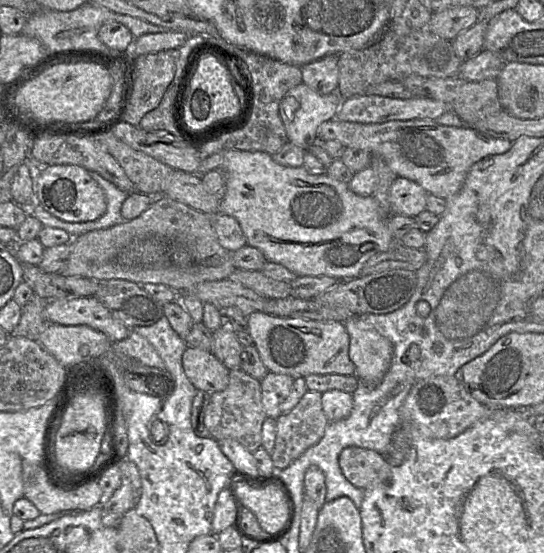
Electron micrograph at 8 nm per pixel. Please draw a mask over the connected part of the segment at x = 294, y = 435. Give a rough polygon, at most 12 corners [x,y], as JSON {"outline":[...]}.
{"outline":[[322,393],[276,419],[271,459],[283,470],[324,436]]}

